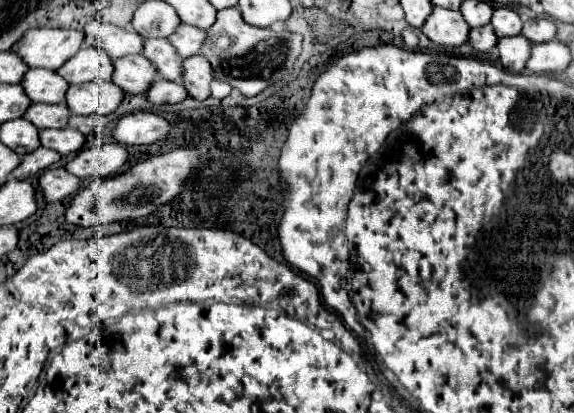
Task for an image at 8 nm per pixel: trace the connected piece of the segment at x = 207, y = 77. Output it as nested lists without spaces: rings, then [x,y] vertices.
[[[197,54],[191,58],[183,60],[183,86],[187,88],[189,96],[195,100],[205,100],[209,98],[211,90],[209,84],[213,82],[213,72],[209,62],[205,62],[205,56]]]

